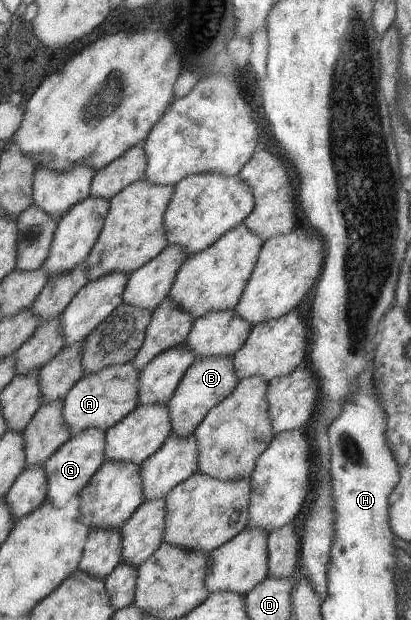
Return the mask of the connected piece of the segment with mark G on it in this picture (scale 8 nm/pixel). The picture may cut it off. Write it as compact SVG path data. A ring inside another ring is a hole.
M88 428L78 436L71 436L66 444L59 449L45 464L44 472L47 474L47 501L54 506L66 507L72 498L91 482L106 462L104 458L105 432L98 428Z

